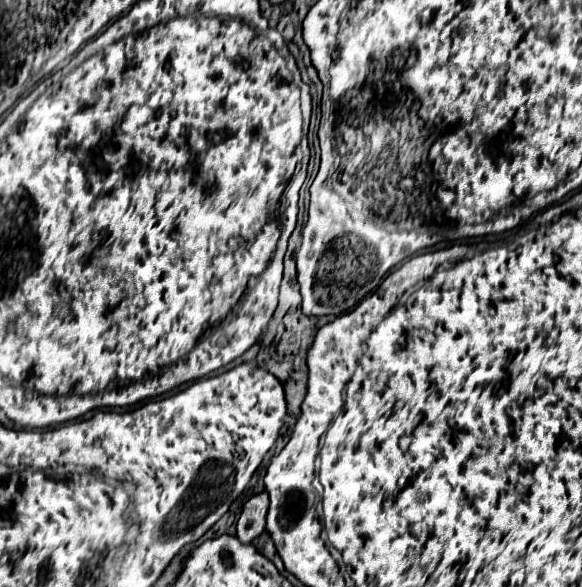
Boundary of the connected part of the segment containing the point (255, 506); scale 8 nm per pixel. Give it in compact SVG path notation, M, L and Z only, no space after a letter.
M259 492L251 496L243 504L243 512L237 522L237 538L247 544L253 538L257 538L265 530L265 516L267 516L267 506L269 506L269 496L265 492Z

